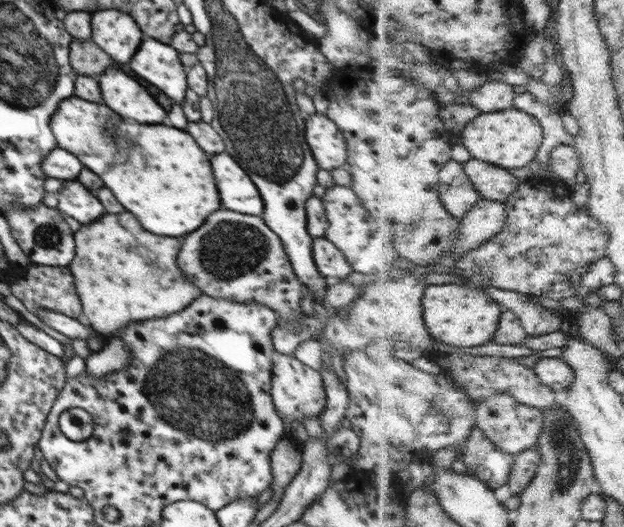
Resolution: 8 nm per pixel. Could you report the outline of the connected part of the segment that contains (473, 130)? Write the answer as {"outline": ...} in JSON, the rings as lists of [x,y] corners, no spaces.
{"outline":[[[513,106],[479,115],[469,123],[461,137],[463,143],[453,145],[452,160],[465,164],[475,157],[507,169],[515,169],[531,166],[537,160],[537,154],[544,144],[544,126],[535,115]]]}

